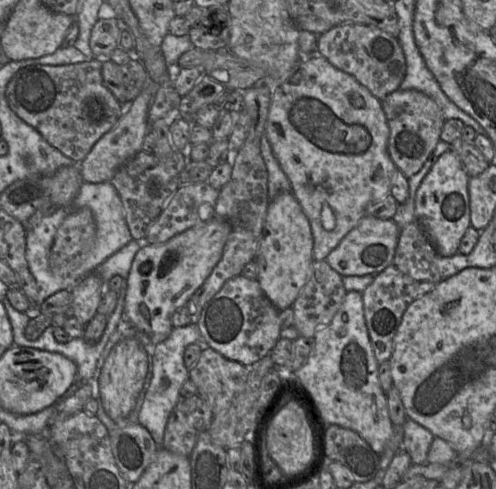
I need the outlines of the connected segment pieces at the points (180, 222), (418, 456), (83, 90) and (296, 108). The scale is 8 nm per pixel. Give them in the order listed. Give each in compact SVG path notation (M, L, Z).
M208 182L180 185L146 235L149 244L164 243L185 230L215 217L219 190Z
M410 418L404 423L403 429L402 449L410 455L413 464L428 464L427 454L434 435Z
M94 57L75 64L26 66L19 69L6 86L5 95L11 110L76 163L118 123L125 110L104 84L102 61Z
M320 53L302 57L292 69L292 75L280 84L270 98L269 112L266 120L265 135L270 143L273 154L281 169L286 174L294 197L300 204L306 215L313 236L313 258L314 260L325 260L328 254L340 243L344 236L352 230L365 216L366 208L374 202L381 200L390 194L391 176L396 166L388 153L388 140L390 129L387 123L381 100L376 98L365 86L360 84L352 75L334 67Z

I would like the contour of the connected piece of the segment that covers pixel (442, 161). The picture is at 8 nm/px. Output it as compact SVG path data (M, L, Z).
M451 150L441 154L421 181L415 194L415 217L437 253L450 257L458 253L464 233L471 226L468 193L469 175Z

